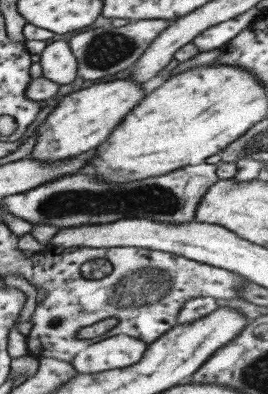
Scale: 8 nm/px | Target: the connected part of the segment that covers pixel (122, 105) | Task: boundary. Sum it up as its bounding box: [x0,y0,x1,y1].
[29,80,143,163]

